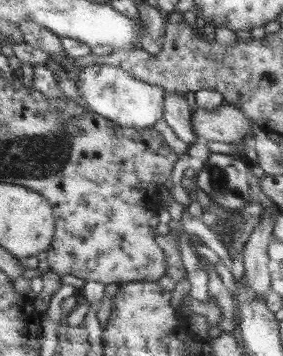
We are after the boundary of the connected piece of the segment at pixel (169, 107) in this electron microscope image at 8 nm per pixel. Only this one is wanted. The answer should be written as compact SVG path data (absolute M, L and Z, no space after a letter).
M166 93L163 107L163 121L167 122L167 125L171 127L180 140L186 143L188 147L199 140L195 131L193 131L192 111L187 104L186 96Z

